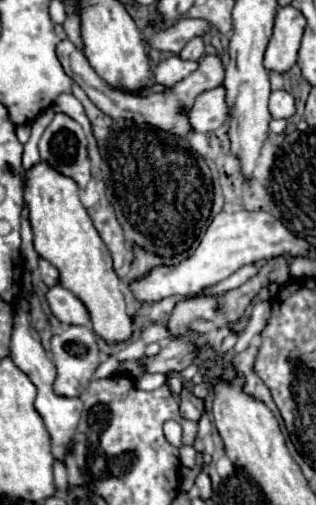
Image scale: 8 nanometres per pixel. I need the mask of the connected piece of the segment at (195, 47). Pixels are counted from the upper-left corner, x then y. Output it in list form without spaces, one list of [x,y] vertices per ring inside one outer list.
[[[194,37],[190,39],[190,43],[186,43],[186,47],[180,51],[180,57],[182,59],[202,59],[204,55],[204,43],[202,43],[202,37]]]

